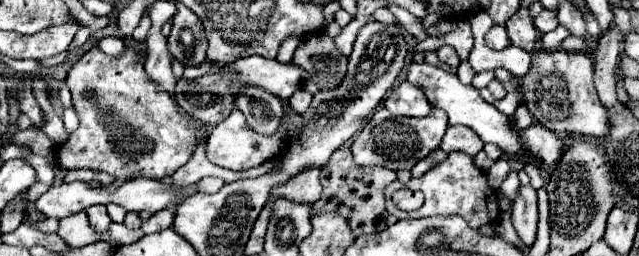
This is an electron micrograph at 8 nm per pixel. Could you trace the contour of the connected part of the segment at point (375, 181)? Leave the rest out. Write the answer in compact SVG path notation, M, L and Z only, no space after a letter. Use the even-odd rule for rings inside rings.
M341 147L333 153L333 157L329 159L327 167L321 169L321 185L325 187L323 189L323 195L317 203L313 203L313 213L329 213L329 211L335 211L335 213L341 213L349 219L349 227L353 229L353 235L369 235L369 233L381 233L385 227L387 227L387 209L385 209L385 197L383 197L383 189L387 183L395 181L397 175L395 171L391 169L383 169L383 167L377 167L377 165L371 165L371 167L359 167L355 165L353 157L351 157L351 149L349 147Z

